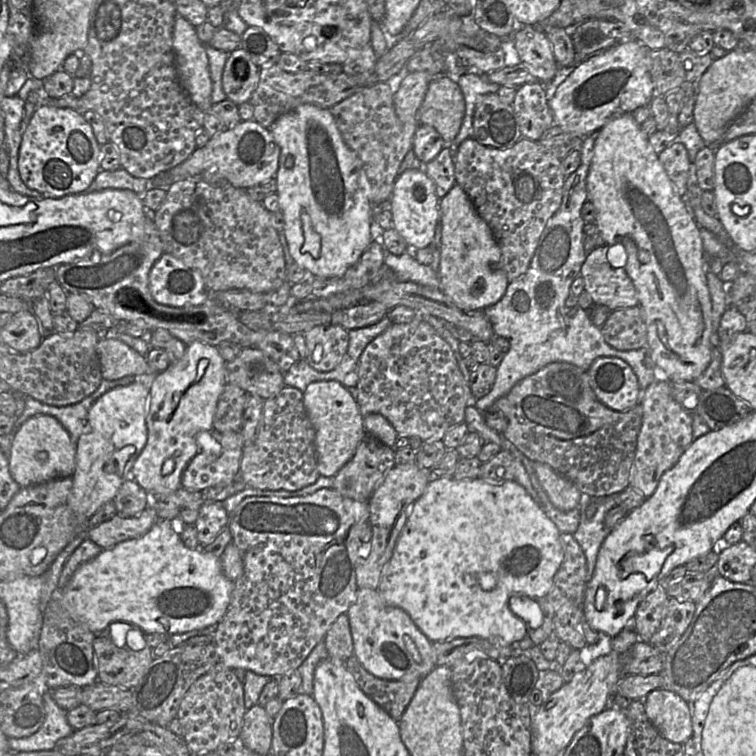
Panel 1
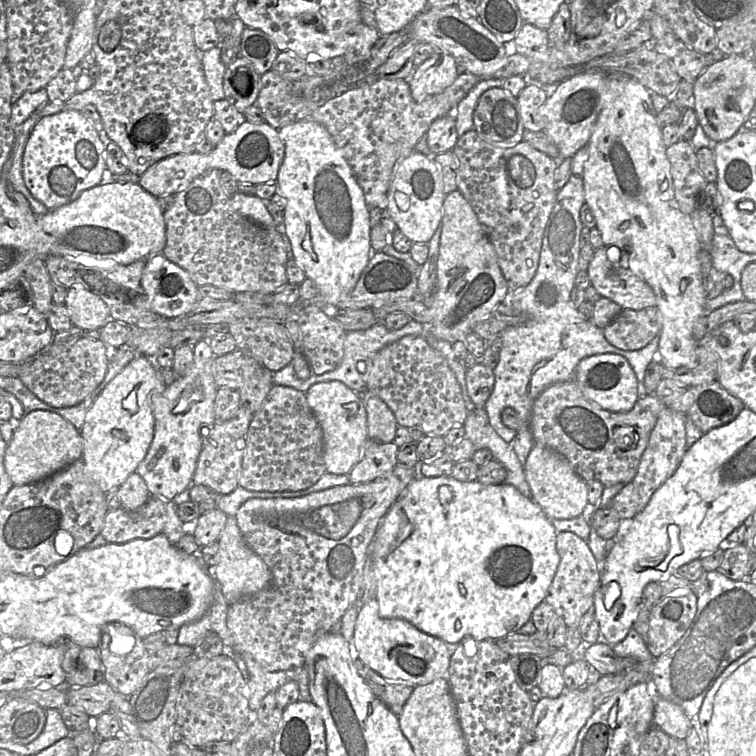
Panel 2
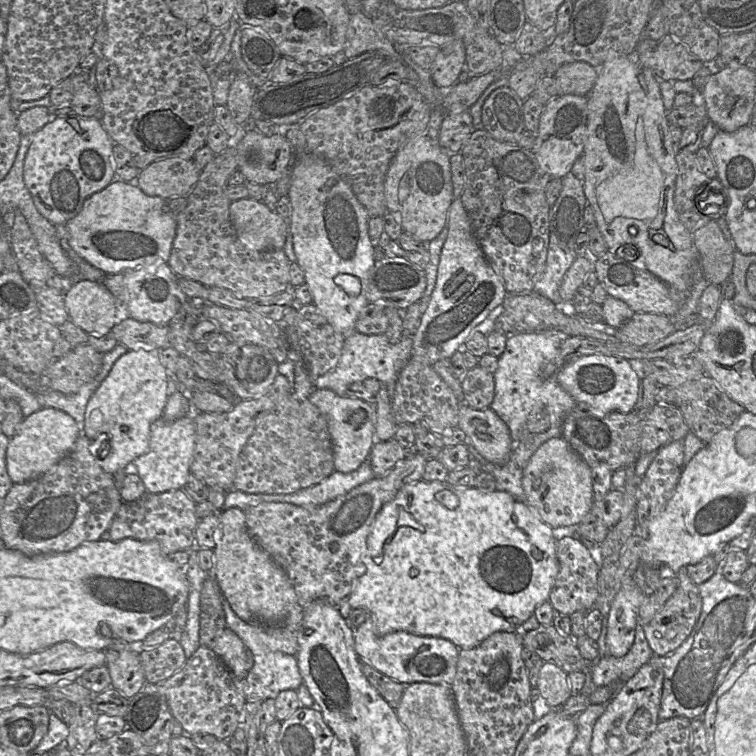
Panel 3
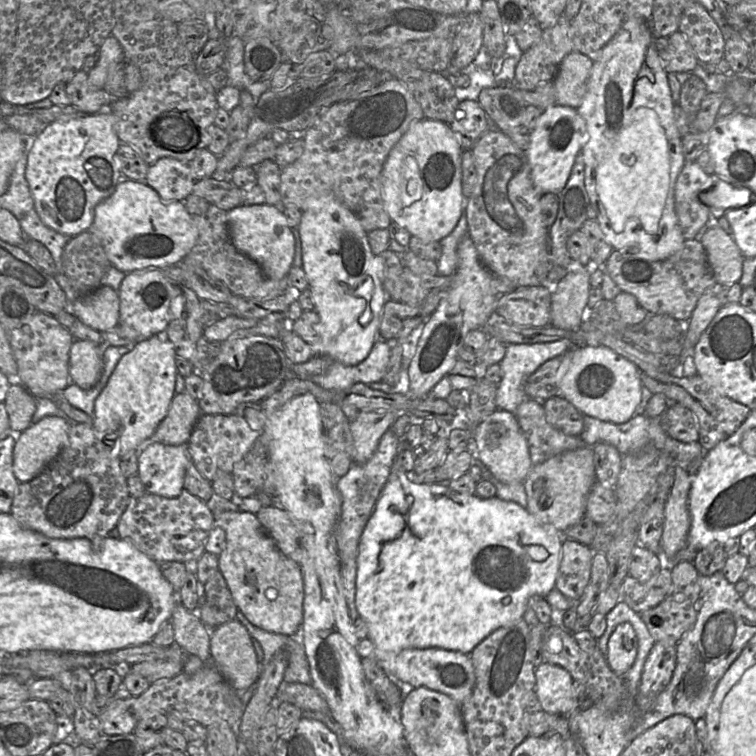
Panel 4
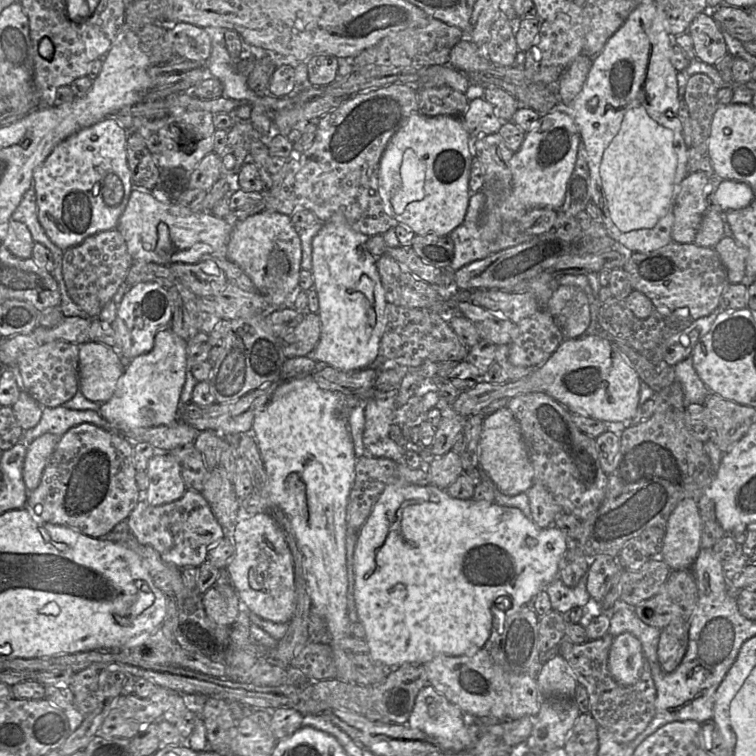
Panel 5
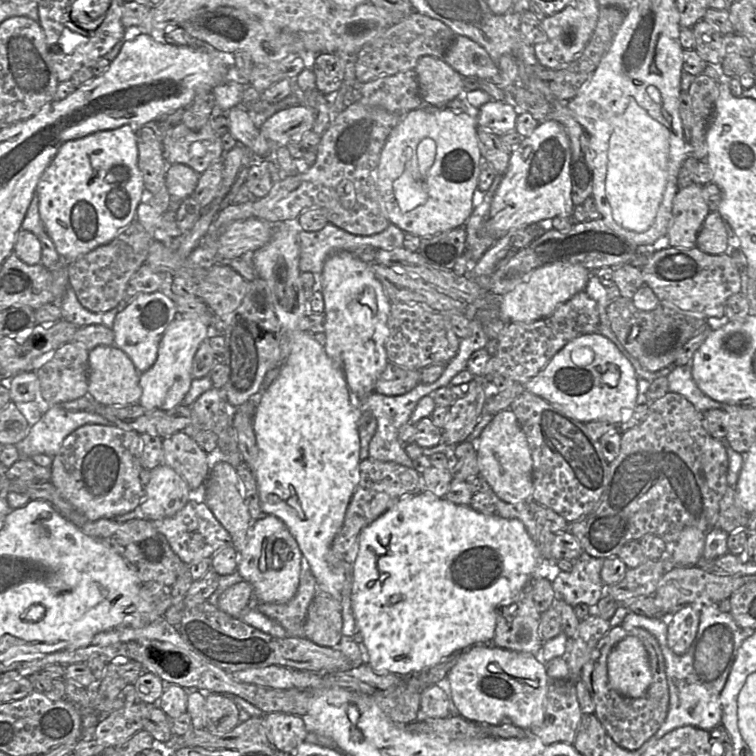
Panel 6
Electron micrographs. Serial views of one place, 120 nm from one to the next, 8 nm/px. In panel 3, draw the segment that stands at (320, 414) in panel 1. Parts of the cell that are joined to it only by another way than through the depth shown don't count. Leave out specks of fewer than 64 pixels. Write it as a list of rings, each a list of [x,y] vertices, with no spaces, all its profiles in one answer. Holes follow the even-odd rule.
[[[313,389],[308,399],[327,421],[335,471],[349,473],[357,470],[368,459],[375,443],[375,406],[357,398],[338,396],[330,389]]]

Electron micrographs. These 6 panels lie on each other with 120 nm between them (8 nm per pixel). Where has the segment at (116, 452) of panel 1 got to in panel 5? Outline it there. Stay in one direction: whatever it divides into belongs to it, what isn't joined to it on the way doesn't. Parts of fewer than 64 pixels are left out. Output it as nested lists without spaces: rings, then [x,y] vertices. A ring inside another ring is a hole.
[[[169,327],[160,329],[148,353],[129,360],[112,397],[102,403],[100,415],[121,432],[172,424],[178,420],[180,395],[187,371],[187,341]]]

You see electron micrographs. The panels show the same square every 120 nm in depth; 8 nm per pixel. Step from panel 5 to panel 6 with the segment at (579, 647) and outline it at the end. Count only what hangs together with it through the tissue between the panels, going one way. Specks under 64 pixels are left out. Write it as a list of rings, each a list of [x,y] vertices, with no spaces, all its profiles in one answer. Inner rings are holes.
[[[621,626],[611,628],[592,650],[588,661],[584,664],[579,680],[585,683],[595,703],[594,715],[602,724],[613,741],[628,751],[639,749],[659,730],[664,723],[669,709],[669,687],[666,677],[665,660],[657,639],[642,628],[624,629]],[[625,637],[638,638],[647,651],[652,682],[641,698],[628,698],[617,693],[610,685],[607,672],[608,655]]]

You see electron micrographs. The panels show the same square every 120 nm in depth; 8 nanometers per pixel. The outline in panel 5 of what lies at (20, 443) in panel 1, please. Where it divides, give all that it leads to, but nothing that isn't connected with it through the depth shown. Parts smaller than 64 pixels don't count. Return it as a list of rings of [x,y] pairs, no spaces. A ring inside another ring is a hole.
[[[45,433],[27,446],[22,477],[29,492],[38,487],[48,459],[55,450],[59,439],[60,437],[55,434]]]

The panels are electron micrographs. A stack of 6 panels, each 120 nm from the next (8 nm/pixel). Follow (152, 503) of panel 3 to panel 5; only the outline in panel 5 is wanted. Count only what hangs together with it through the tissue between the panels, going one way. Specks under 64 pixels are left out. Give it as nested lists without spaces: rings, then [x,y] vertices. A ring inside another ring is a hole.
[[[186,489],[180,499],[159,506],[152,506],[141,498],[127,522],[129,531],[140,543],[152,546],[163,561],[181,570],[199,567],[207,560],[210,547],[227,534],[202,494],[190,489]]]

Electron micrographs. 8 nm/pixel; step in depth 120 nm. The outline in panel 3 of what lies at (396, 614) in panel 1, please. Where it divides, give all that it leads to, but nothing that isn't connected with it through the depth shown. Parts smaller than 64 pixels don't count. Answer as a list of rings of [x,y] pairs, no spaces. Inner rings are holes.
[[[370,615],[354,631],[354,648],[356,654],[370,663],[374,669],[403,685],[426,682],[450,687],[456,675],[459,649],[452,642],[405,631],[378,636]]]

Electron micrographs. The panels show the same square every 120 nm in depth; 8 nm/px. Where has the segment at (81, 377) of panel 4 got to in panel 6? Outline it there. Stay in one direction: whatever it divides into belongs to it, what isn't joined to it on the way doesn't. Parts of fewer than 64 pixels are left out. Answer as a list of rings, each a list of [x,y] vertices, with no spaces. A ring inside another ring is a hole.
[[[115,345],[96,346],[88,352],[88,390],[87,393],[102,405],[137,404],[142,390],[139,374],[128,355]]]

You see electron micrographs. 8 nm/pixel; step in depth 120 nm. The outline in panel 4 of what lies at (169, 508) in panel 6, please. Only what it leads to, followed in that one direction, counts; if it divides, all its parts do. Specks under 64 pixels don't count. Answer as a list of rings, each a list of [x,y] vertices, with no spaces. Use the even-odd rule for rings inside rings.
[[[148,442],[138,455],[137,475],[145,492],[166,498],[179,496],[191,461],[187,445]]]

